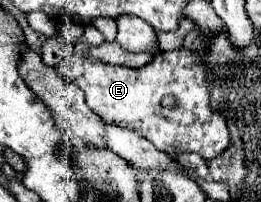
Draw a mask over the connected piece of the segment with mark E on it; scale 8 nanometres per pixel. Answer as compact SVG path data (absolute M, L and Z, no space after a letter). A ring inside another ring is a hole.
M179 49L179 51L161 51L153 57L151 63L139 69L129 69L129 67L119 67L119 65L107 65L91 57L83 55L71 55L63 59L57 65L57 71L61 77L69 83L75 83L77 87L83 89L85 101L93 113L97 113L101 119L133 129L145 139L149 139L159 151L175 157L181 153L199 153L203 159L213 159L217 157L227 145L229 145L229 129L225 125L225 119L219 113L213 113L209 109L209 79L207 79L207 69L203 59L199 55L193 55L189 49ZM171 93L177 99L177 109L165 109L161 107L163 95Z

